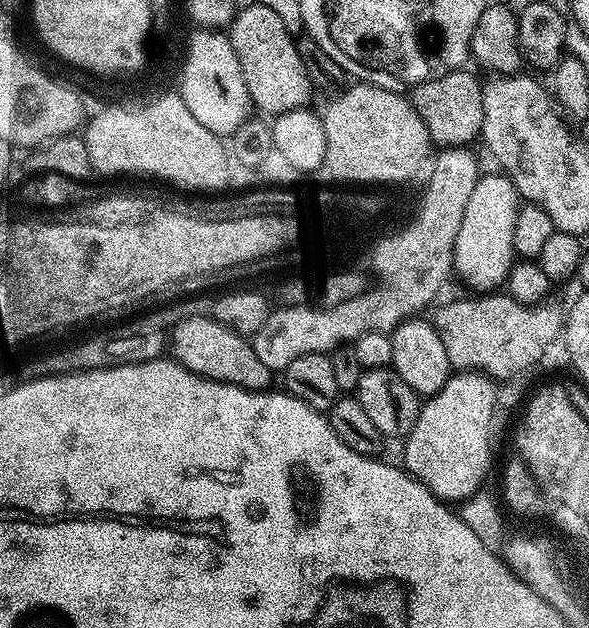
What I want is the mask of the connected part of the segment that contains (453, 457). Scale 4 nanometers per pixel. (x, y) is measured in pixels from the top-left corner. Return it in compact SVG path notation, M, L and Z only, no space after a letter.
M459 371L452 374L447 384L420 406L413 429L405 437L402 466L407 474L420 479L429 490L451 505L459 505L478 492L484 485L483 478L491 467L493 452L490 449L489 429L493 414L496 384L486 374L478 371Z

